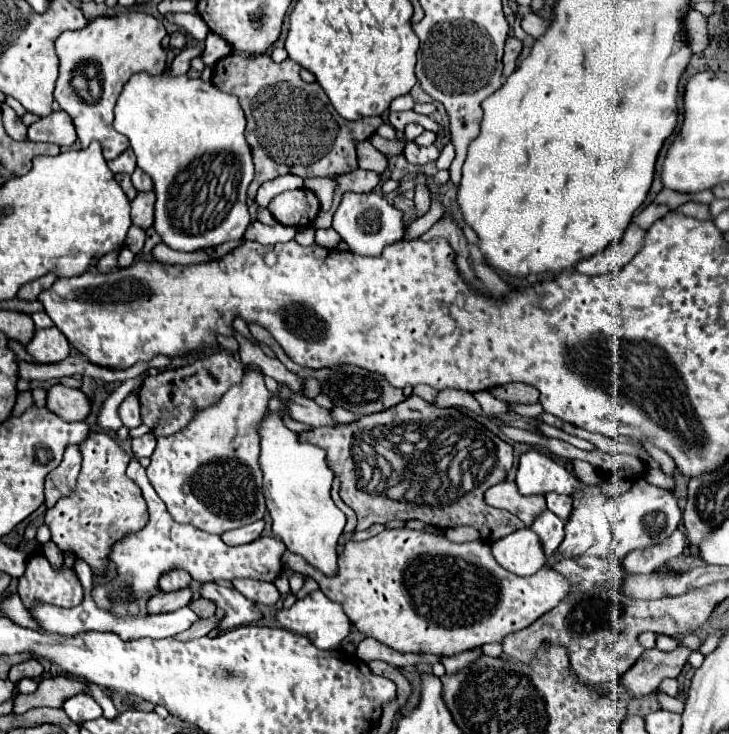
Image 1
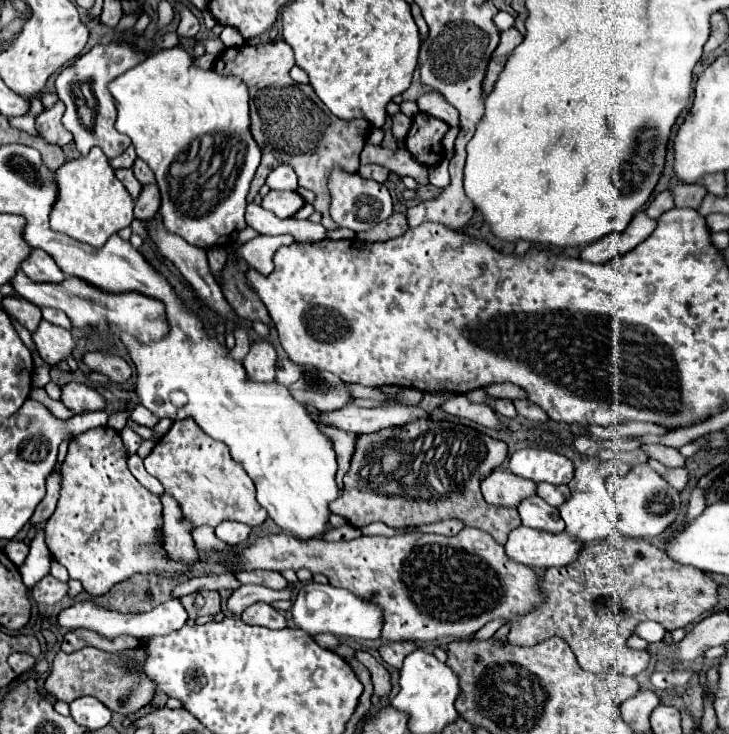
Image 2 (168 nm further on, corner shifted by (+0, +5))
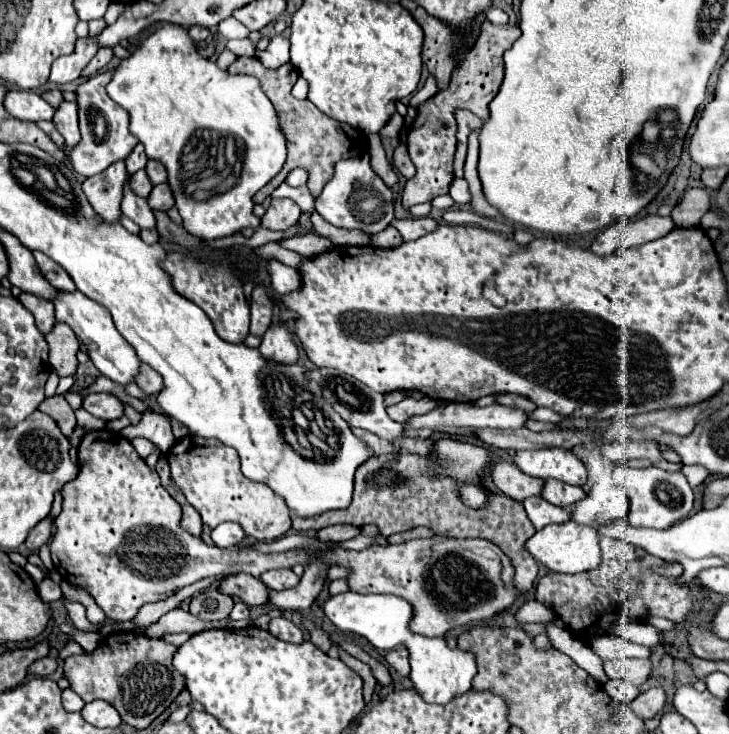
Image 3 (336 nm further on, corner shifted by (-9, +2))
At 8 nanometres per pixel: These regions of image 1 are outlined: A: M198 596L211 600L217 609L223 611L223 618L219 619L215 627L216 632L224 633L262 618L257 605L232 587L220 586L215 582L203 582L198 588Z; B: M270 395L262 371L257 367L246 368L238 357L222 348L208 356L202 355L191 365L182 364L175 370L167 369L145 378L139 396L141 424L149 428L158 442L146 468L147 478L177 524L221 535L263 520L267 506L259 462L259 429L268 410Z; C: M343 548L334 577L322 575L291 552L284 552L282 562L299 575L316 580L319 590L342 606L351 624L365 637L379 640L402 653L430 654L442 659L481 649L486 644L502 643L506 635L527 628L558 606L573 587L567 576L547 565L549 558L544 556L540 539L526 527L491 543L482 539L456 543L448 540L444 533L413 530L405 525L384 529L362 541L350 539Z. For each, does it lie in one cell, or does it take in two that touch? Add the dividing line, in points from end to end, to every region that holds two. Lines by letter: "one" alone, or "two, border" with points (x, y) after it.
A: one
B: two, border (246, 368), (241, 381), (230, 387), (213, 404), (202, 409), (179, 431), (157, 439)
C: two, border (489, 543), (490, 554), (506, 570), (518, 575), (530, 575), (542, 565), (546, 565)

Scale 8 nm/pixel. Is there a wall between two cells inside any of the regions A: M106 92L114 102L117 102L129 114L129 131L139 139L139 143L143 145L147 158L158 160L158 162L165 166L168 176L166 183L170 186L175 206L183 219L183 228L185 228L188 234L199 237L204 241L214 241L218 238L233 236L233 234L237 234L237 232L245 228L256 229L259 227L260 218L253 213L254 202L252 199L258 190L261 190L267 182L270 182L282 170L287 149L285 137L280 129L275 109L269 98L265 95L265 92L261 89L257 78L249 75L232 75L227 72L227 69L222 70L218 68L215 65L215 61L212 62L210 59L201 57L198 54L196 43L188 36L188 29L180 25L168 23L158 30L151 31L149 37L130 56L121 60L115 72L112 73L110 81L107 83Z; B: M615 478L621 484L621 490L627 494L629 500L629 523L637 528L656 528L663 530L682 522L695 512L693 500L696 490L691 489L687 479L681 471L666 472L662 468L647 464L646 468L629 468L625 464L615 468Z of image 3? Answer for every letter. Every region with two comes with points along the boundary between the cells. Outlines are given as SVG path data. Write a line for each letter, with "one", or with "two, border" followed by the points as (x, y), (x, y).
A: one
B: one

